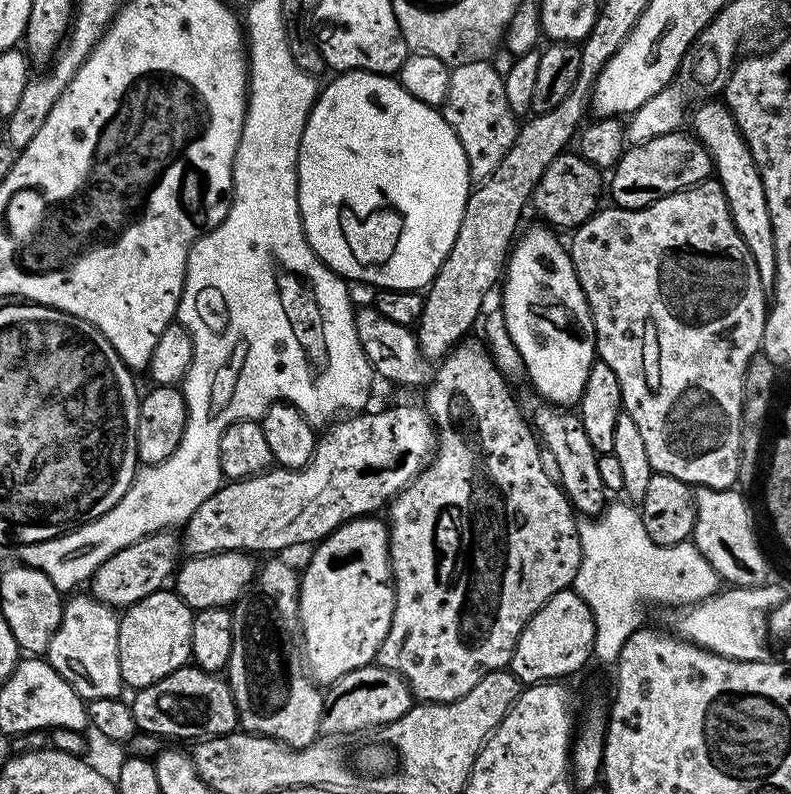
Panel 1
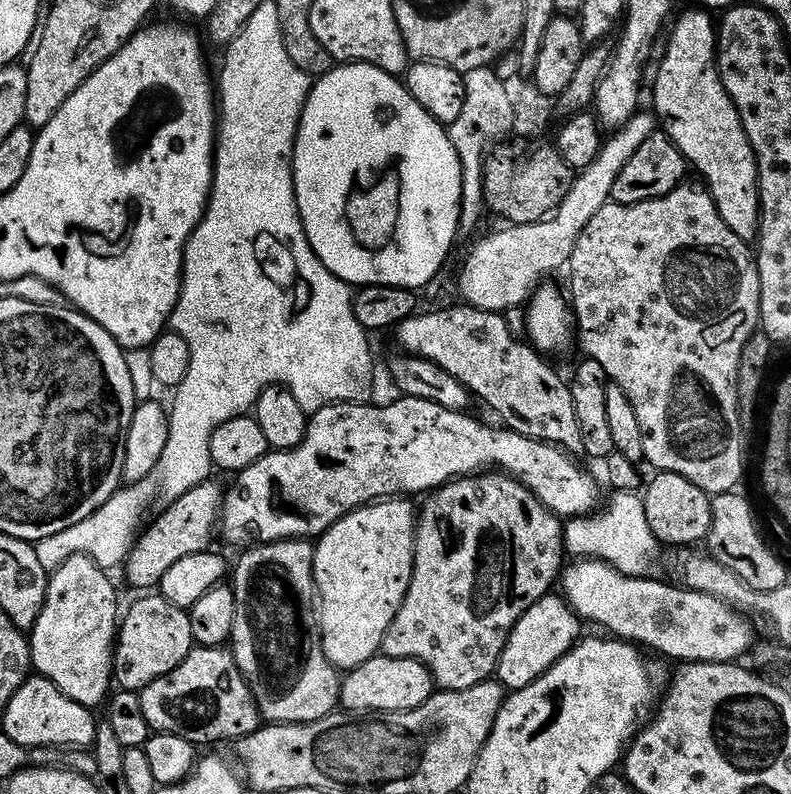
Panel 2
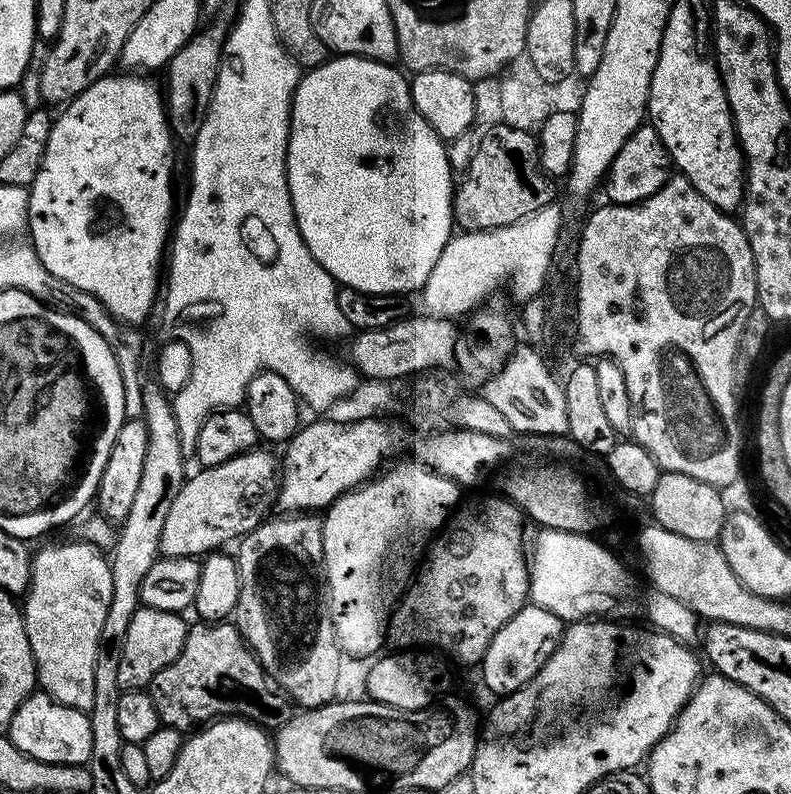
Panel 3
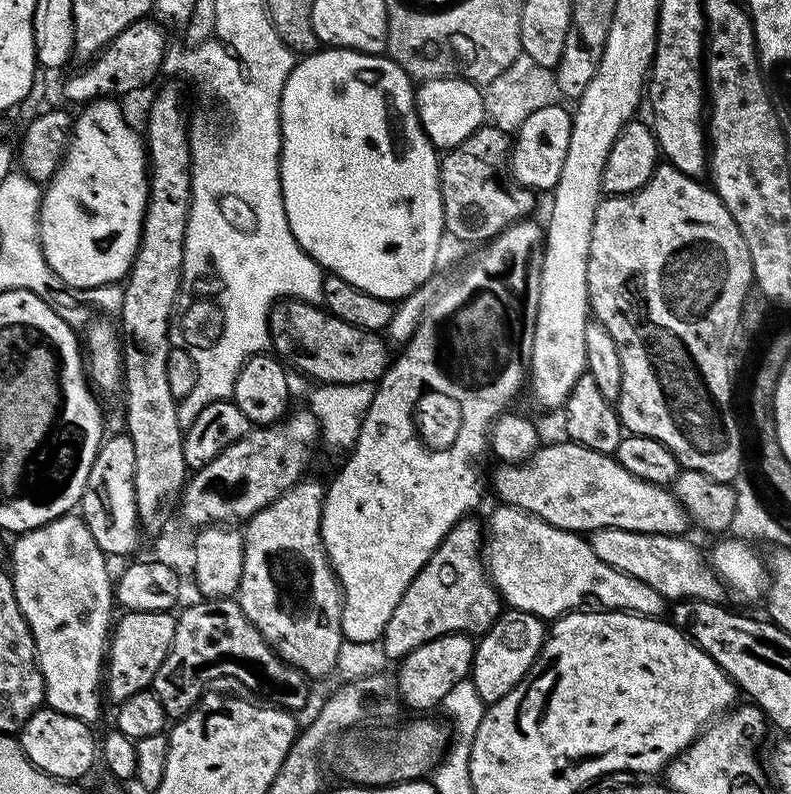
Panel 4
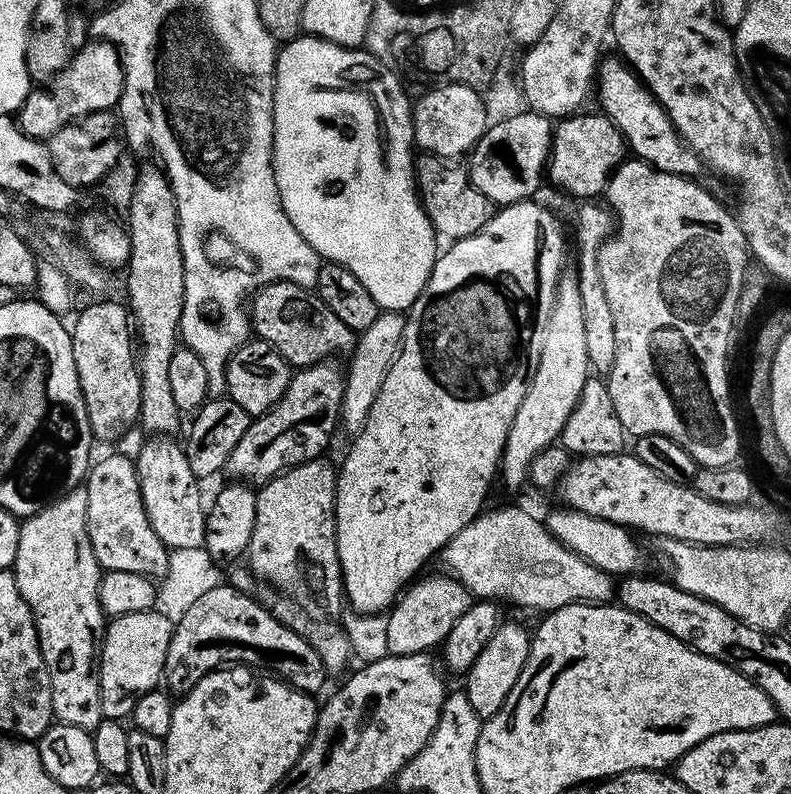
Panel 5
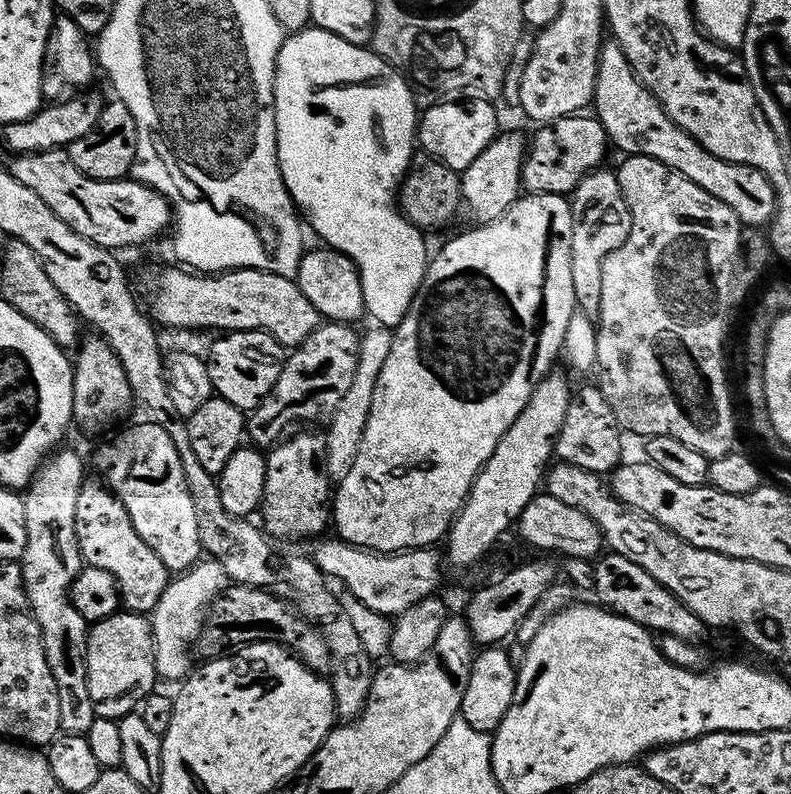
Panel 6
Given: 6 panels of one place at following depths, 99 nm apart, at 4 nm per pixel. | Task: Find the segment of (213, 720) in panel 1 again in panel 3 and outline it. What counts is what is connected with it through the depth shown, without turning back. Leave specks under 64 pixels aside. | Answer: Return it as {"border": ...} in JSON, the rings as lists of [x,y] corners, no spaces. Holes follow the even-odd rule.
{"border":[[[232,622],[193,623],[189,627],[186,642],[178,658],[174,658],[170,666],[154,674],[150,691],[161,725],[175,728],[181,734],[191,733],[217,718],[249,720],[252,724],[259,724],[265,730],[275,730],[290,722],[290,718],[294,715],[292,701],[268,679],[263,666],[256,660],[256,655],[248,649],[235,623]]]}

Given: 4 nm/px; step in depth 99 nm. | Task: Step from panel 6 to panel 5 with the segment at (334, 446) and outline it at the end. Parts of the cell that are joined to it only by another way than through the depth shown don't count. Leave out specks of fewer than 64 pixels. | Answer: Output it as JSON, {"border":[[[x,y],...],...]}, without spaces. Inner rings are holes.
{"border":[[[382,310],[378,318],[366,330],[356,337],[356,346],[350,353],[352,361],[348,364],[348,372],[344,376],[344,397],[340,403],[339,423],[349,434],[355,434],[366,426],[366,418],[370,414],[370,406],[374,406],[374,398],[378,398],[378,390],[382,390],[382,382],[386,382],[386,374],[396,360],[404,341],[406,318],[401,312]]]}

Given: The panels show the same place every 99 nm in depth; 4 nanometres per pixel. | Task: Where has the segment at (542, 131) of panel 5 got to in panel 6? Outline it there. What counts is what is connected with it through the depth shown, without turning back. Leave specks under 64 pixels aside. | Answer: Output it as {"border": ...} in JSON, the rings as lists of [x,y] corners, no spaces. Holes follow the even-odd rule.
{"border":[[[501,131],[495,140],[459,173],[460,195],[463,207],[473,216],[473,221],[496,220],[522,195],[520,175],[524,165],[526,136],[520,132]]]}

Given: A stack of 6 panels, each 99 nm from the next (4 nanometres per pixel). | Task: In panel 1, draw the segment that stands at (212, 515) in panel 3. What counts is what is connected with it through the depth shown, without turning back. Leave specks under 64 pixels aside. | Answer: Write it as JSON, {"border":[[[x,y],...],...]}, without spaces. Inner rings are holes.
{"border":[[[175,531],[155,532],[153,536],[143,536],[138,542],[126,546],[126,550],[118,550],[92,575],[90,595],[110,608],[123,610],[134,602],[142,602],[150,594],[161,591],[164,584],[173,579],[182,556],[182,544]],[[180,556],[180,557],[179,557]],[[177,559],[177,560],[176,560]]]}

